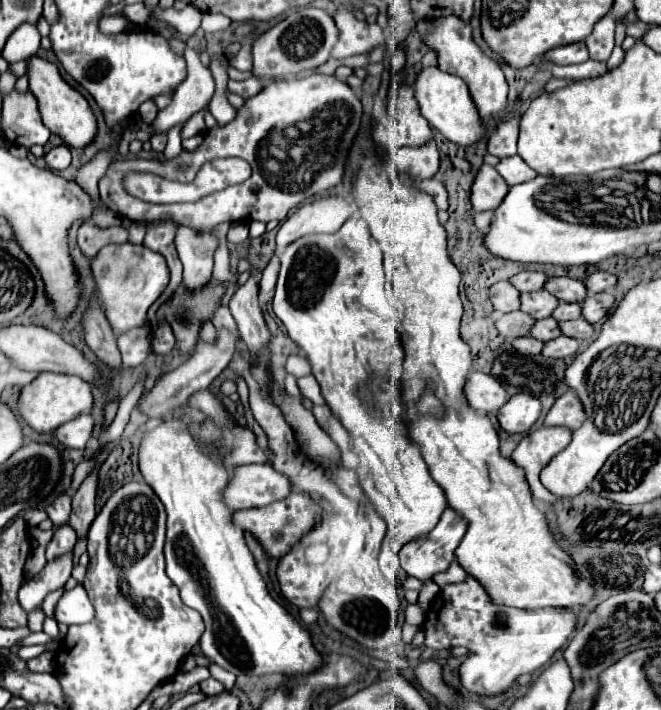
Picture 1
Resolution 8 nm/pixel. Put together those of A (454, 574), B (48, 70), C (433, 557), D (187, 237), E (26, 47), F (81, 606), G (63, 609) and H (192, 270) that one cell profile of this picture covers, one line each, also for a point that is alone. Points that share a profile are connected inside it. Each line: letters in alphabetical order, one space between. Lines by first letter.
A
B
C
D H
E
F G

